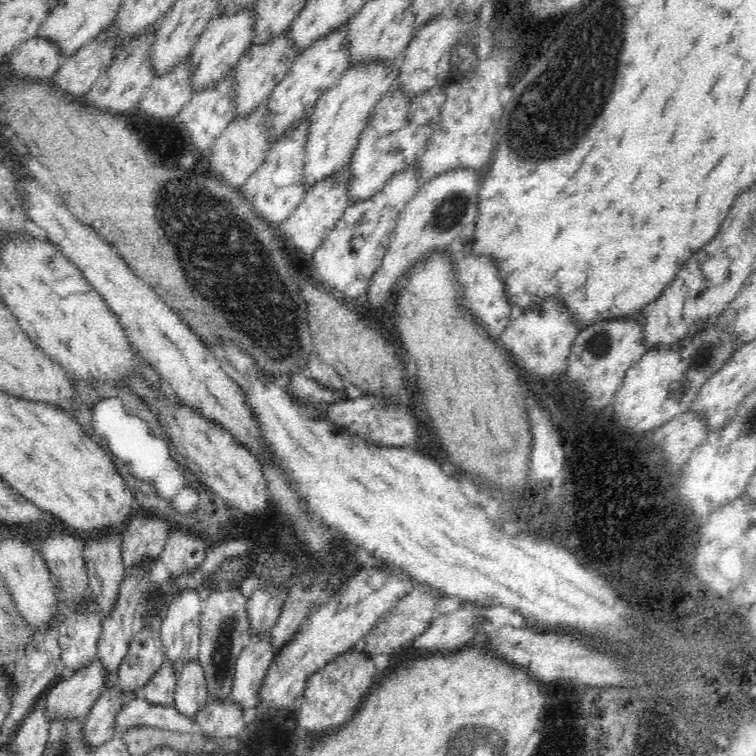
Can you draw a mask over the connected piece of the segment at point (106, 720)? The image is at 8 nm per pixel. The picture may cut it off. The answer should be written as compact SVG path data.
M118 685L104 688L102 694L94 702L86 719L83 720L83 740L96 750L104 742L115 736L116 718L118 712L124 708L124 704L130 702L131 698L145 696L145 689L140 693L122 693Z

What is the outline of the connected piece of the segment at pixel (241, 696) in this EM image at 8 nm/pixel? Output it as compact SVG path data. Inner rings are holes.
M249 634L242 653L236 660L231 698L244 710L258 708L260 704L258 693L276 656L270 639L265 640L262 635Z

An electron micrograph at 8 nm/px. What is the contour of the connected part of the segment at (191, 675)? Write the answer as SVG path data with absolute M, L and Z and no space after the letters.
M198 659L189 661L178 671L173 706L180 714L195 719L195 715L205 706L209 698L204 668Z

